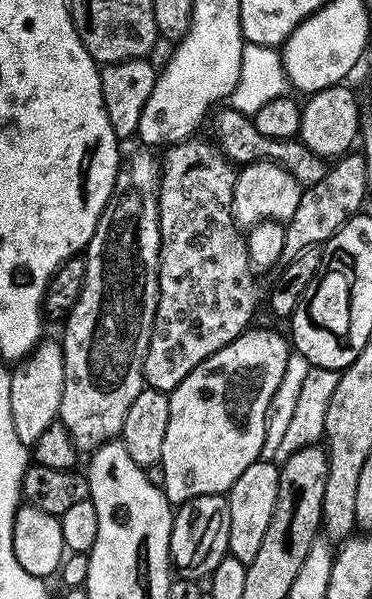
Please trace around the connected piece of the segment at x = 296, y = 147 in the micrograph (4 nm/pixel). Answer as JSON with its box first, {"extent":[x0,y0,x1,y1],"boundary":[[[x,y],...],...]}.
{"extent":[213,108,328,188],"boundary":[[[233,108],[219,109],[214,118],[213,141],[219,150],[235,164],[249,164],[251,162],[276,162],[283,166],[294,177],[299,186],[305,188],[324,180],[328,169],[327,159],[313,154],[301,140],[272,140],[268,136],[260,136],[256,132],[253,117],[241,114]]]}

